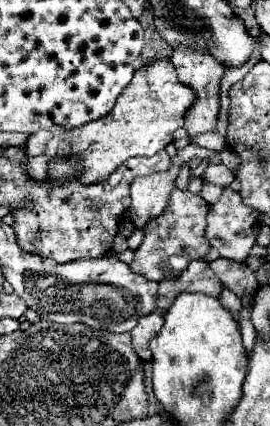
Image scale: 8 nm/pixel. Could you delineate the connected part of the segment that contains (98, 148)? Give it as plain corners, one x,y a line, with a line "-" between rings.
153,59
141,65
133,81
119,95
115,107
107,117
89,121
87,125
65,129
51,127
47,131
37,131
25,143
27,151
27,173
37,181
47,179
47,163
53,157
81,157
81,183
99,183
111,175
129,157
149,157
173,141
173,133
183,127
183,117
187,109
197,101
197,93
181,83
175,73
175,65
169,59

